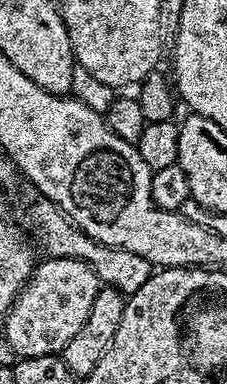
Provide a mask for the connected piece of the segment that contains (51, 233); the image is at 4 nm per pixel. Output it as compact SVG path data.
M43 198L38 201L35 213L32 214L31 220L35 223L34 239L39 239L38 247L47 251L48 257L60 256L61 258L73 258L74 260L84 260L89 264L95 273L98 274L100 281L104 285L112 288L118 288L124 294L130 294L141 290L145 282L149 282L153 266L145 258L133 254L124 248L110 248L104 244L98 244L93 238L89 238L85 233L72 224L52 201Z

